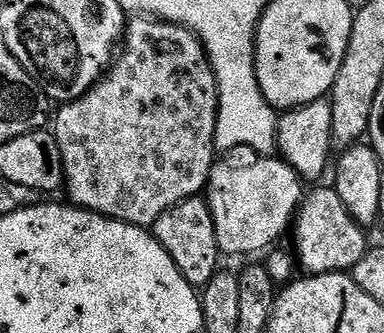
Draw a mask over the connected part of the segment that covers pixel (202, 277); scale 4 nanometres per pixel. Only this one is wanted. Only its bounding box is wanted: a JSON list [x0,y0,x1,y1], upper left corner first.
[150,196,222,287]

